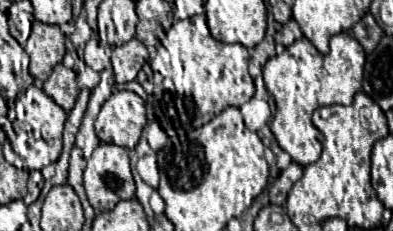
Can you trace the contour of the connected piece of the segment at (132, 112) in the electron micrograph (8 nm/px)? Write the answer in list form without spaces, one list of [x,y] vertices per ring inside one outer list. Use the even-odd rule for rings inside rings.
[[[114,92],[96,118],[96,134],[102,142],[132,150],[146,126],[146,107],[134,92]]]

